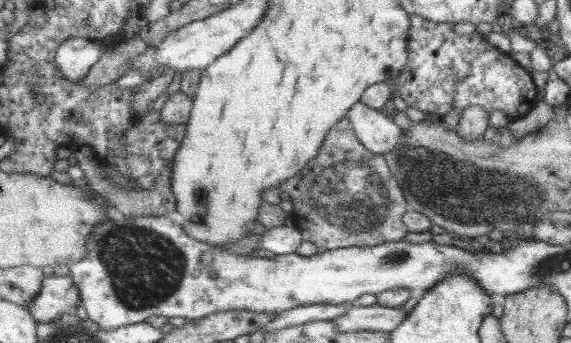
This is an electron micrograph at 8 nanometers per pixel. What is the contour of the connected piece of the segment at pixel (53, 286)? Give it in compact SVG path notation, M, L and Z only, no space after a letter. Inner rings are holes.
M51 275L44 278L42 289L28 309L37 322L52 323L64 313L75 314L78 305L81 305L80 292L70 275Z

